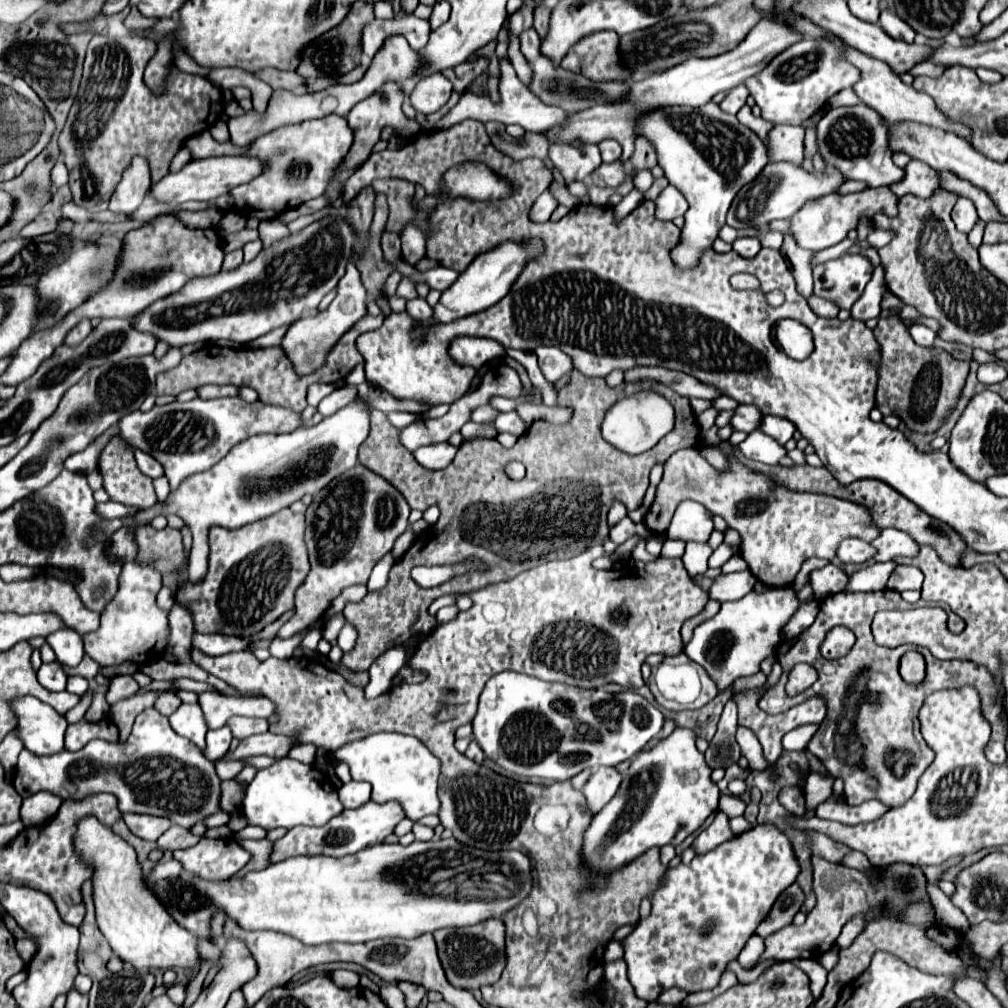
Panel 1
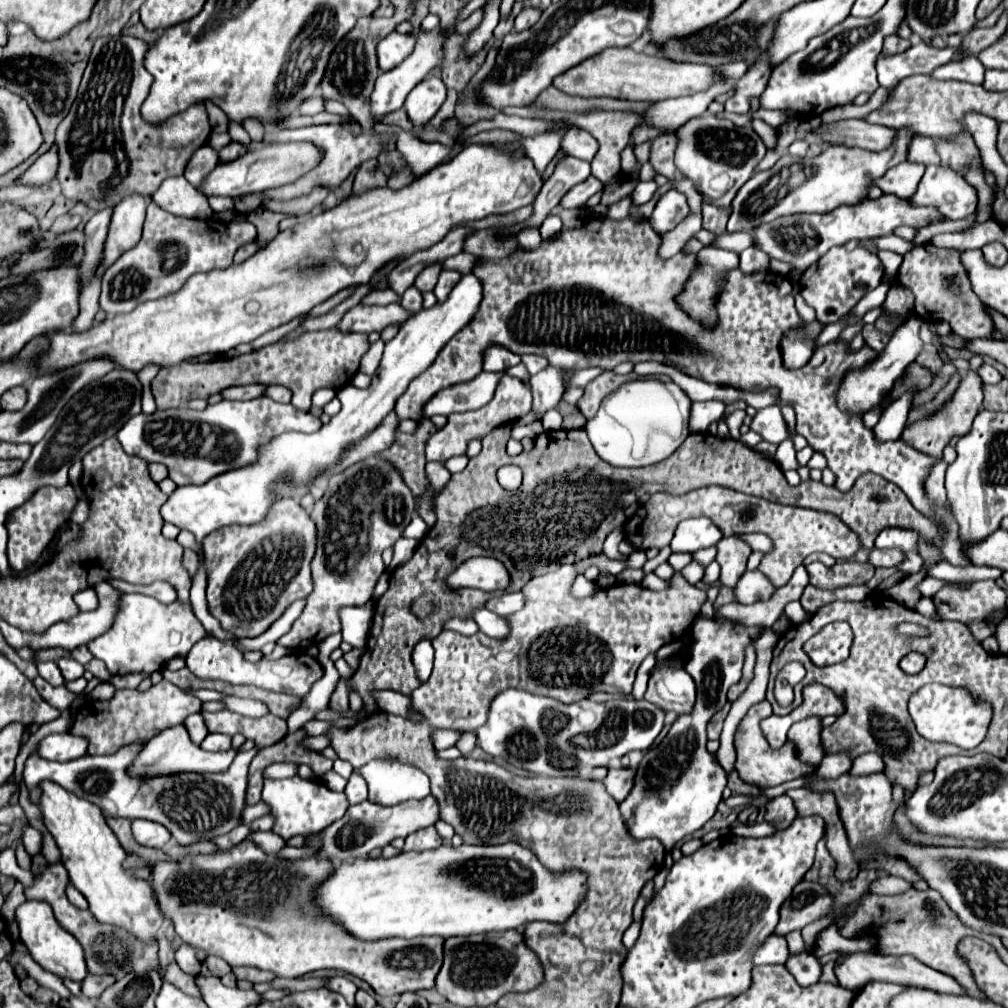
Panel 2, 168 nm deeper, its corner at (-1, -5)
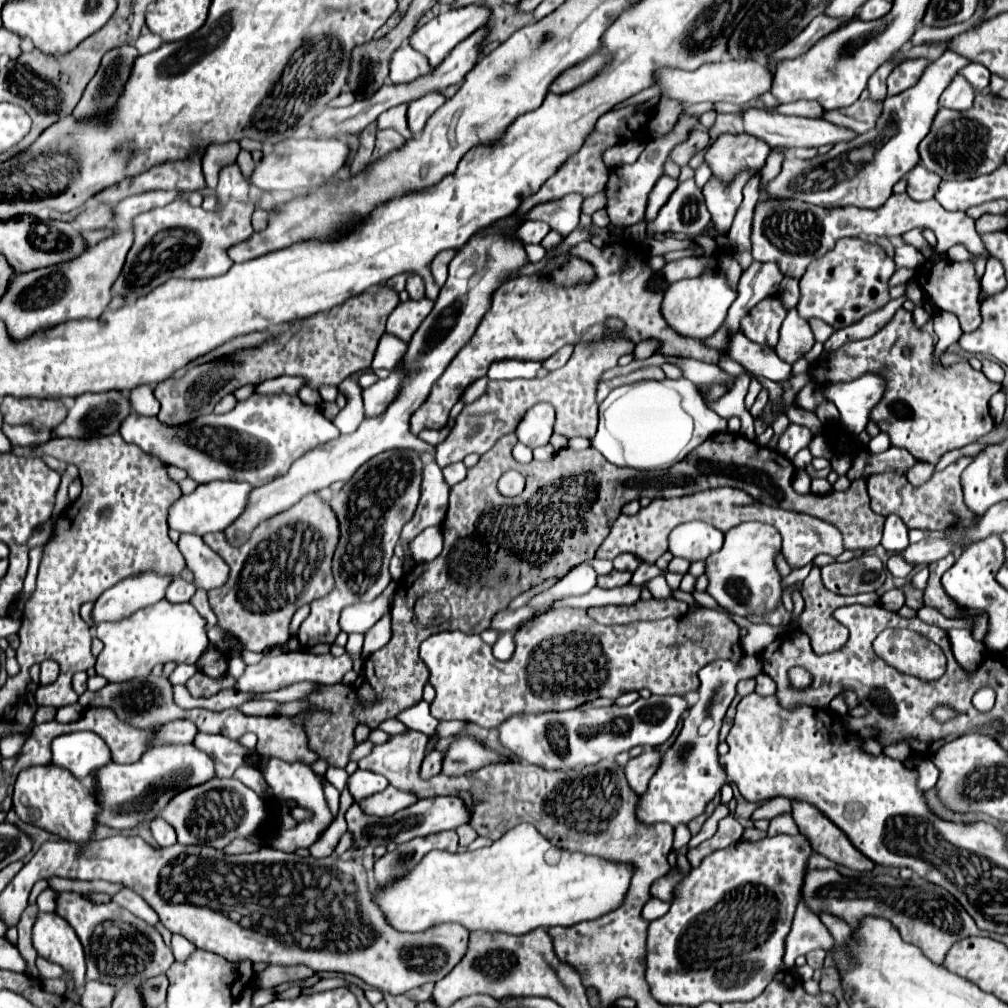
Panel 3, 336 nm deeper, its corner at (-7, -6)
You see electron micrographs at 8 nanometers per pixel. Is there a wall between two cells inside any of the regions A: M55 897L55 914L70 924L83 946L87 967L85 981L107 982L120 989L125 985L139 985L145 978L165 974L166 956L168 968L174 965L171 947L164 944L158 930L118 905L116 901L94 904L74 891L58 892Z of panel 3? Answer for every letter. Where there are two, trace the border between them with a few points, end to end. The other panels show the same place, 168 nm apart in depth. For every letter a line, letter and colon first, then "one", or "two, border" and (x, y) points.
A: one

